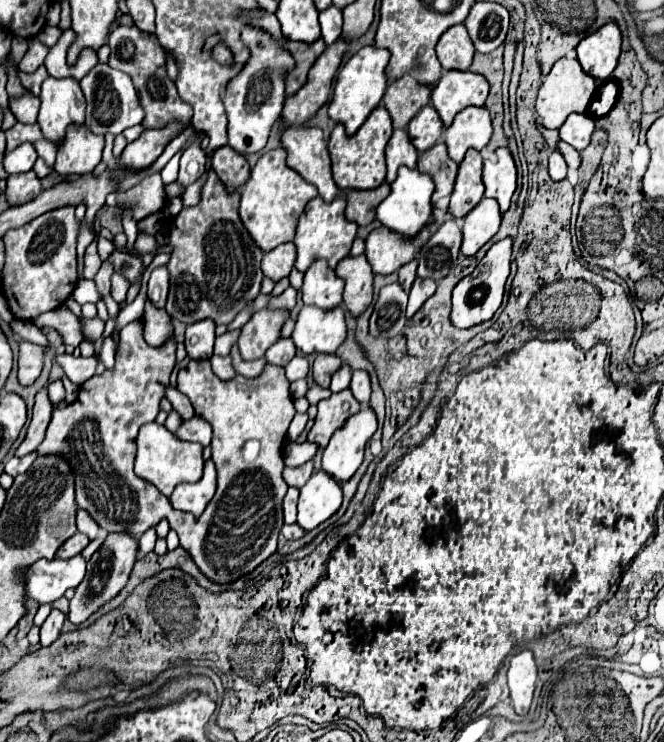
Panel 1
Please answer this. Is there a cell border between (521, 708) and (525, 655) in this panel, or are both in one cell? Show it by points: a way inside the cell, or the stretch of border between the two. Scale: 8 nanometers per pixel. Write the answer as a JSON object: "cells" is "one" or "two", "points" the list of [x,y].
{"cells":"one","points":[[521,682]]}

